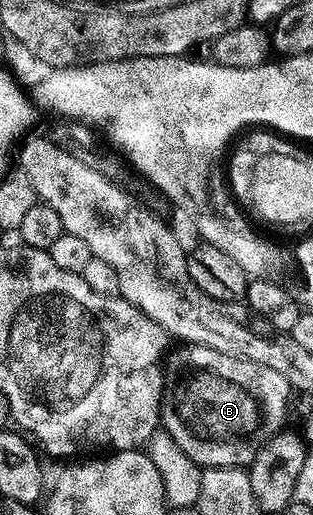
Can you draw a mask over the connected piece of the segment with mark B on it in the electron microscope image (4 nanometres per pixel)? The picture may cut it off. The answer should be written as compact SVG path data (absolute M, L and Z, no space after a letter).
M181 344L178 347L178 350L174 354L172 351L168 355L167 361L163 366L165 372L165 389L161 396L160 425L175 440L175 444L179 444L179 448L183 448L183 452L187 452L187 456L191 456L191 460L195 460L198 466L202 468L222 466L248 467L249 463L255 460L255 456L259 452L261 445L269 441L274 434L278 433L284 427L281 425L285 422L285 413L289 410L289 394L291 395L289 379L284 378L279 372L274 372L271 368L263 368L263 364L239 360L235 356L227 356L223 352L215 352L215 348L191 346L188 344Z

